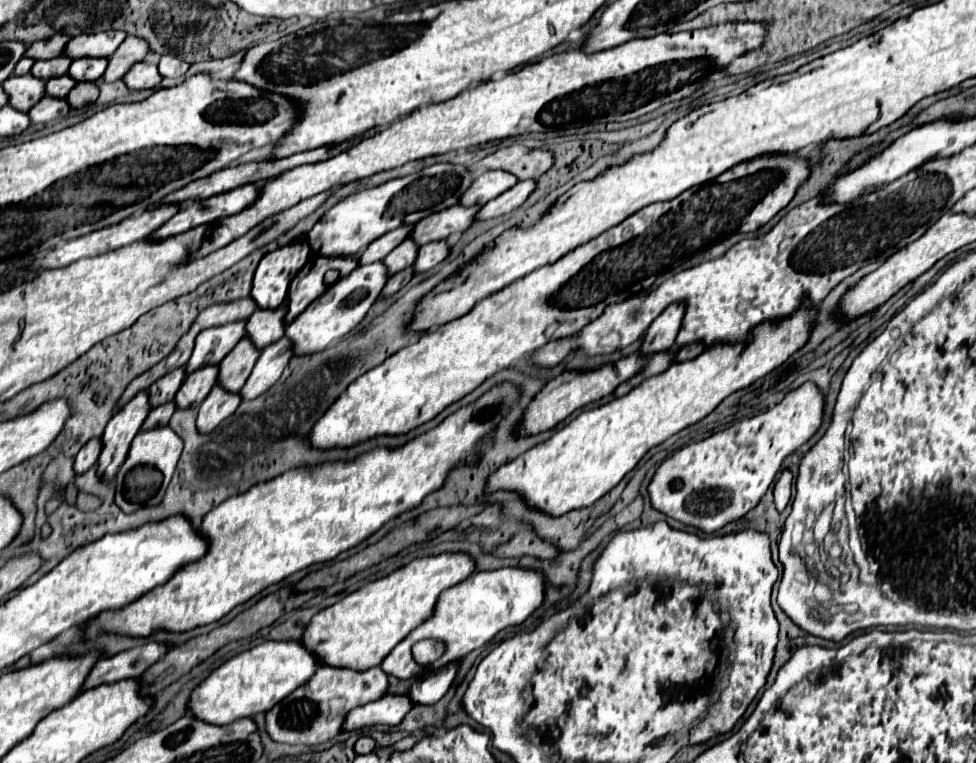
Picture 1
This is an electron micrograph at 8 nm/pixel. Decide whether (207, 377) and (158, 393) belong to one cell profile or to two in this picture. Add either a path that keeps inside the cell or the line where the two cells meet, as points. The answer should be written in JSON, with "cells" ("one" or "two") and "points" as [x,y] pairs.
{"cells":"two","points":[[174,401],[175,394],[179,391],[181,384],[185,381],[186,375]]}

